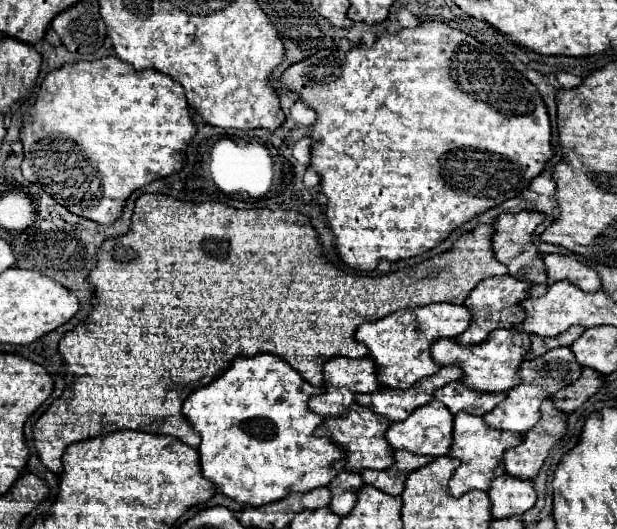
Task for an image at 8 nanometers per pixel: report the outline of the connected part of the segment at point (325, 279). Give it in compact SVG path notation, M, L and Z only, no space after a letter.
M142 194L136 200L136 208L134 208L134 216L132 216L132 230L126 236L106 240L106 244L102 244L100 250L98 250L98 264L96 264L96 268L90 274L90 282L96 288L98 306L94 306L94 310L88 316L86 324L80 324L78 328L74 328L72 332L68 332L60 340L60 354L62 354L62 360L66 362L66 368L68 368L66 390L58 398L58 402L54 402L40 416L40 420L34 424L34 446L38 450L38 456L40 456L42 464L46 468L50 468L54 474L60 474L62 472L64 448L68 448L74 442L82 442L82 440L88 440L88 438L96 438L100 434L120 432L120 430L138 430L138 432L150 432L150 434L170 434L170 436L182 440L184 444L198 448L200 440L198 440L194 428L190 428L190 424L186 424L186 416L182 416L182 404L184 404L186 396L190 396L192 390L198 390L198 388L210 384L214 380L214 376L220 376L222 372L226 372L226 368L230 368L230 364L236 358L240 358L240 356L250 358L250 356L262 354L262 352L276 354L276 356L284 358L292 368L296 368L306 382L310 382L312 386L322 386L324 384L322 368L324 368L326 360L336 358L336 356L346 356L346 358L364 358L364 356L368 356L368 348L354 340L354 332L358 330L360 324L380 320L380 318L384 318L384 316L388 316L392 312L398 312L398 310L428 306L428 304L436 304L436 302L464 304L466 296L476 288L478 282L482 282L486 278L492 278L492 276L498 276L498 274L508 274L508 268L504 264L500 264L496 260L496 256L494 256L494 250L492 250L492 236L494 236L494 232L496 230L490 224L480 224L474 232L462 234L456 240L456 248L452 248L450 252L444 252L440 256L424 260L424 262L420 262L420 264L416 264L412 268L402 268L398 272L390 272L390 274L384 274L384 276L364 276L364 274L356 276L356 274L350 274L350 272L344 272L344 270L336 268L332 262L326 260L326 256L322 252L322 244L320 244L318 232L314 230L310 218L300 214L300 212L294 212L294 210L268 210L268 208L262 208L262 210L236 210L236 208L230 208L226 204L220 204L220 202L192 204L192 202L176 200L176 198L166 196L166 194Z

